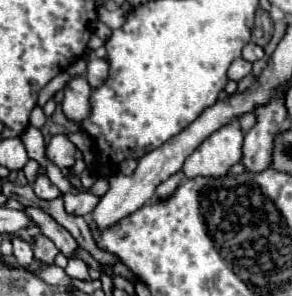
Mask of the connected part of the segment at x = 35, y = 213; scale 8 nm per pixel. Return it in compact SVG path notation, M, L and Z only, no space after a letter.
M25 207L25 213L37 223L37 227L43 231L43 235L49 237L55 243L55 247L65 257L69 257L77 249L77 241L69 235L69 231L63 229L59 223L55 223L51 219L51 215L47 215L43 209L39 209L39 207Z

